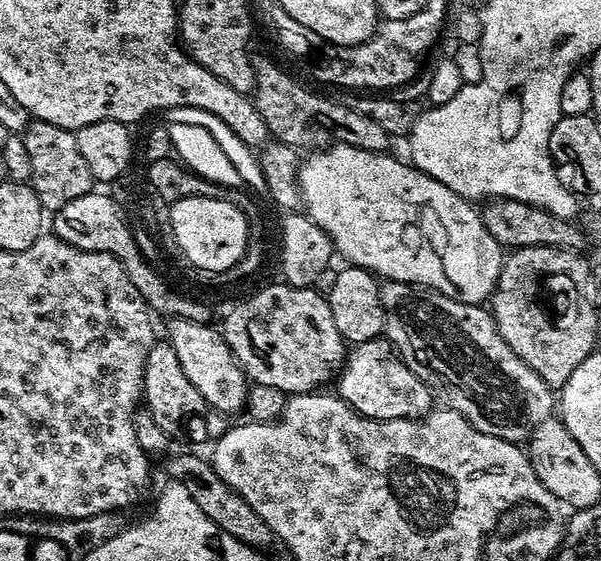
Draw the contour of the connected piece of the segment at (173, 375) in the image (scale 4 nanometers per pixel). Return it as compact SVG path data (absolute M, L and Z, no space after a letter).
M167 340L154 341L151 352L147 352L143 406L149 411L155 424L163 428L166 438L174 443L202 442L205 444L210 441L205 419L207 407L203 396L199 396L195 384L187 380L187 375L183 372L183 364L179 364L179 356L175 356L175 348L171 348Z

